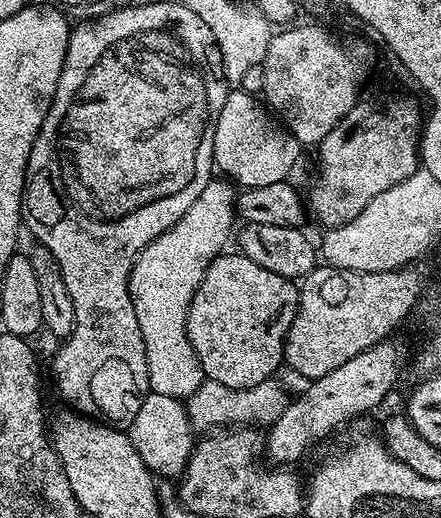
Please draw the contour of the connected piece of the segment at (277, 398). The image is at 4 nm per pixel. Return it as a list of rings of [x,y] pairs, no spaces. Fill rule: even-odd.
[[[205,379],[203,384],[186,400],[190,425],[195,431],[208,432],[229,426],[265,427],[279,419],[287,407],[290,396],[277,383],[277,379],[262,381],[248,389],[232,389],[218,381]]]

